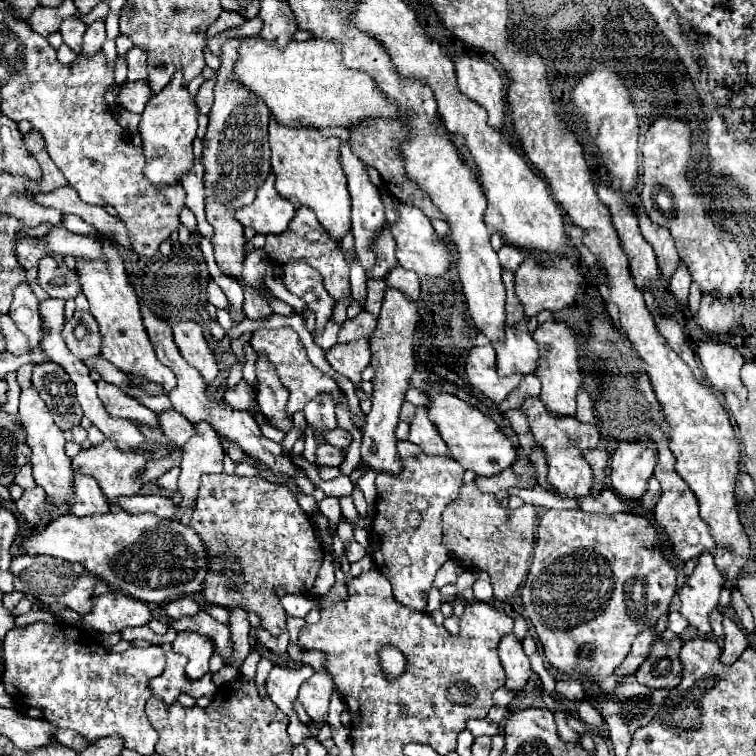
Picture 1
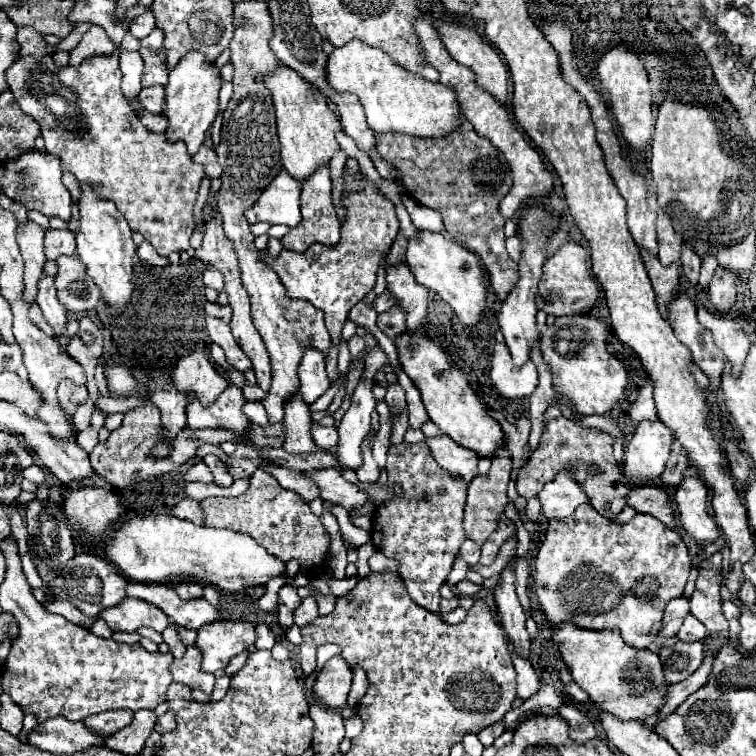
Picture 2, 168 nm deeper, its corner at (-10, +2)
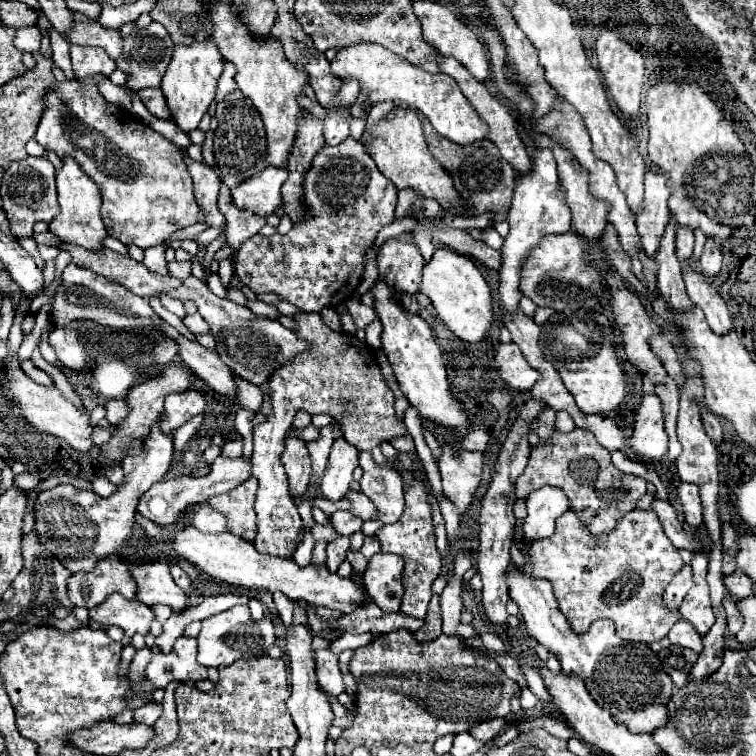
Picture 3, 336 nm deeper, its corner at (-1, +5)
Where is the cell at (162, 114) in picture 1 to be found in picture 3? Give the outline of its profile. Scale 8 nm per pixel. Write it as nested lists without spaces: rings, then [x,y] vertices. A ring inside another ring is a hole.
[[[211,41],[193,43],[187,47],[185,45],[175,47],[173,59],[171,59],[171,63],[163,75],[163,81],[161,81],[161,89],[165,93],[171,119],[175,121],[175,125],[181,131],[189,133],[189,131],[197,129],[201,117],[207,113],[207,107],[215,99],[217,79],[223,71],[223,63],[225,63],[225,59],[221,57],[217,45],[213,45]]]

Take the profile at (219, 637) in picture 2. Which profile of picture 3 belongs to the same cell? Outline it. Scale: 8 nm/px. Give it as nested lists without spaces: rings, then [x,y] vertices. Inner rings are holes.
[[[237,605],[229,611],[217,613],[213,617],[207,617],[201,621],[201,633],[197,635],[199,651],[197,661],[205,667],[219,667],[219,665],[231,665],[239,657],[251,657],[267,653],[267,649],[275,643],[275,627],[271,619],[263,619],[255,625],[255,621],[249,615],[247,605]]]

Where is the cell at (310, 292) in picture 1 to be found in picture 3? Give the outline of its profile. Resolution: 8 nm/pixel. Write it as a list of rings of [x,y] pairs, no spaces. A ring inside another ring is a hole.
[[[347,137],[341,145],[323,147],[305,175],[305,205],[311,213],[309,221],[293,225],[287,235],[275,233],[273,237],[253,235],[247,239],[237,255],[237,275],[243,285],[255,293],[275,293],[301,311],[321,311],[323,307],[337,307],[345,303],[359,287],[365,269],[365,253],[373,245],[381,227],[395,221],[397,187],[377,169],[371,155],[359,141]]]

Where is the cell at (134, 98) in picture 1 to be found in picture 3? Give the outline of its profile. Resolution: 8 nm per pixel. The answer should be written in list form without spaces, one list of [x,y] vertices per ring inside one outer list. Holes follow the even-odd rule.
[[[155,87],[155,89],[141,89],[137,95],[141,97],[141,101],[145,103],[145,107],[147,107],[155,117],[171,119],[171,117],[169,117],[167,103],[165,103],[165,97],[163,97],[163,91],[161,91],[159,87]]]

